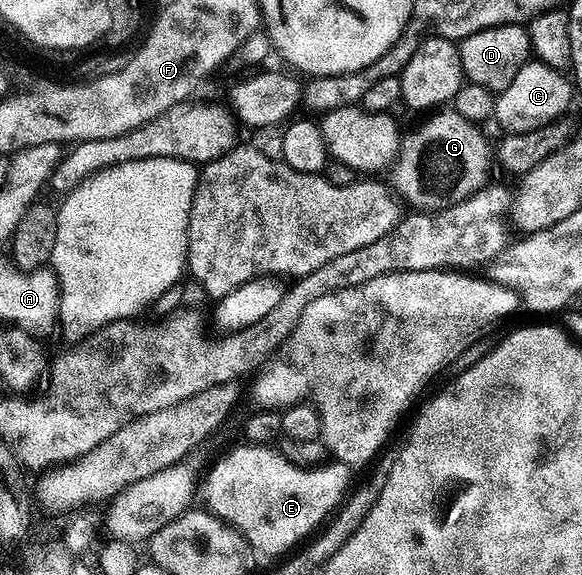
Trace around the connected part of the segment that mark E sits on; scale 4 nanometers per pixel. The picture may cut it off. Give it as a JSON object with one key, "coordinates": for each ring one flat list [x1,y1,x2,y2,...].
{"coordinates":[[246,441,240,442,240,444,240,447,225,452,208,469,204,479,202,476,202,506,211,514,216,515,223,523,231,524,243,536,244,544,248,548,256,547,257,550,264,551,267,555,286,556,292,549,298,548,308,537,314,536,328,522,332,512,343,503,352,486,352,468,338,461,323,463,320,467,298,467,293,460,286,459,281,452,275,451,279,449,274,446]]}

